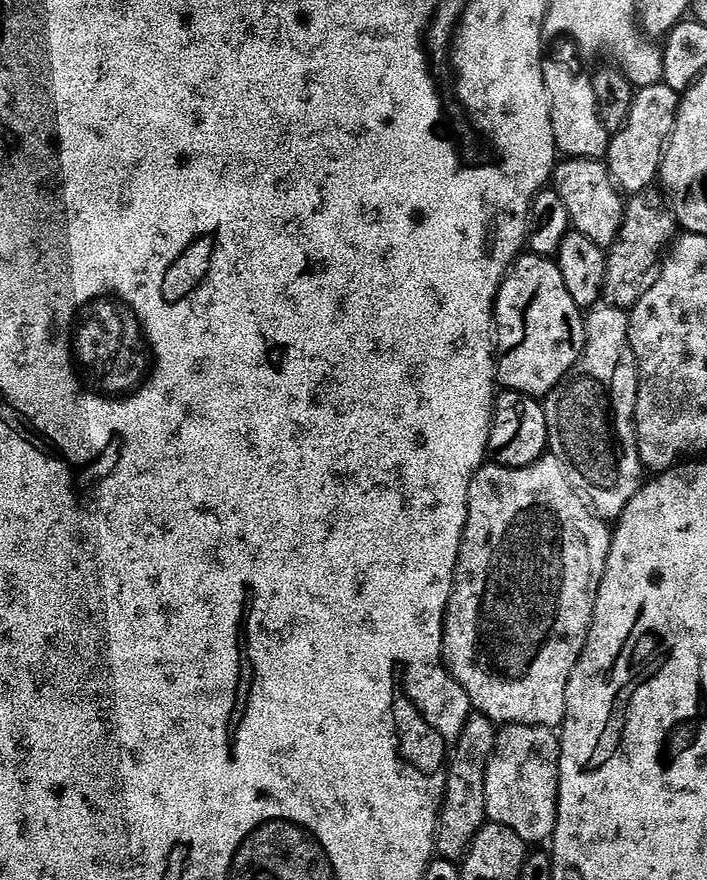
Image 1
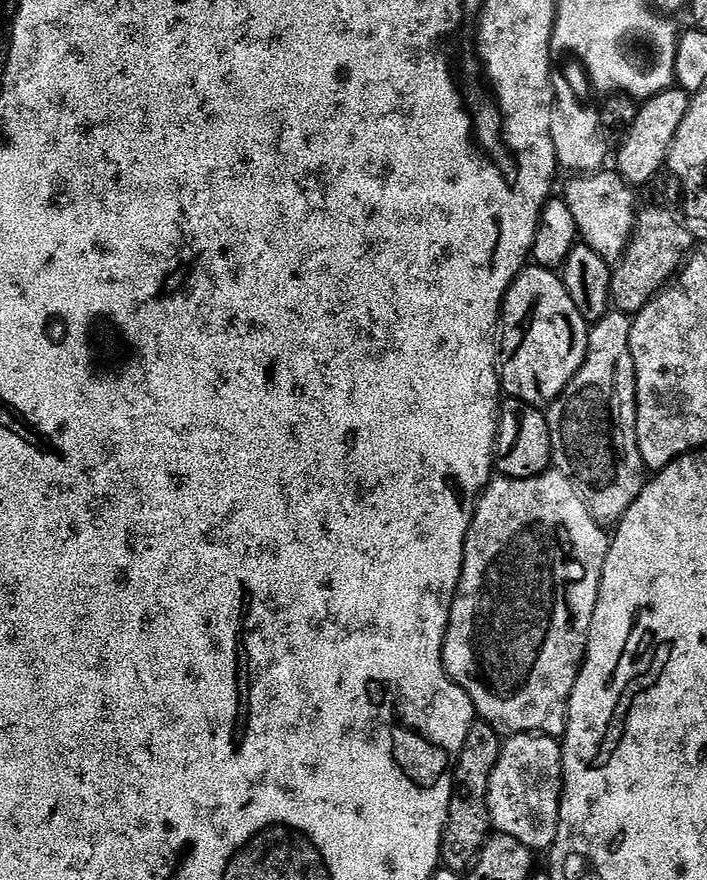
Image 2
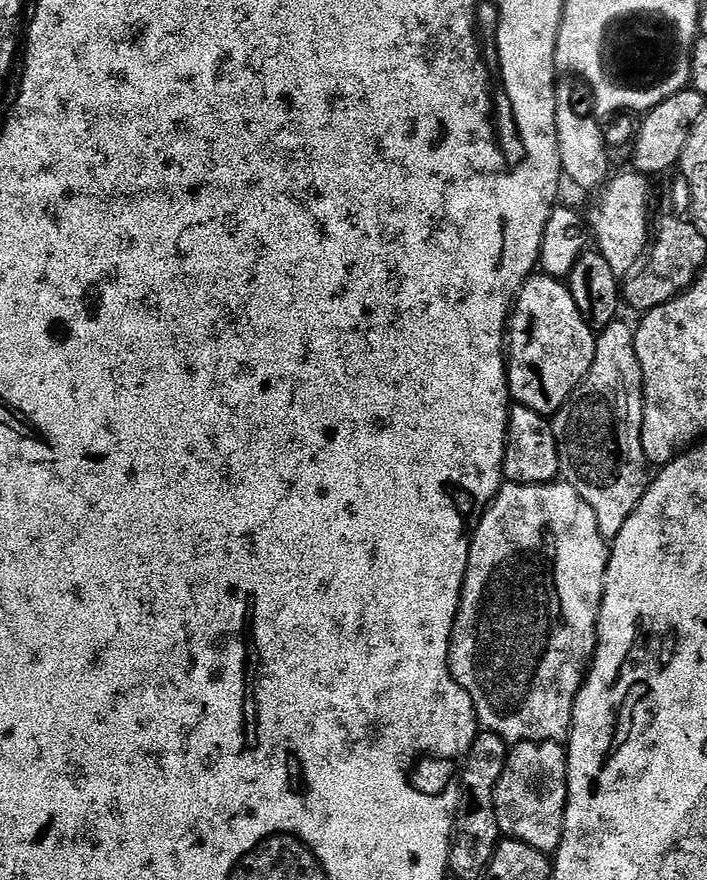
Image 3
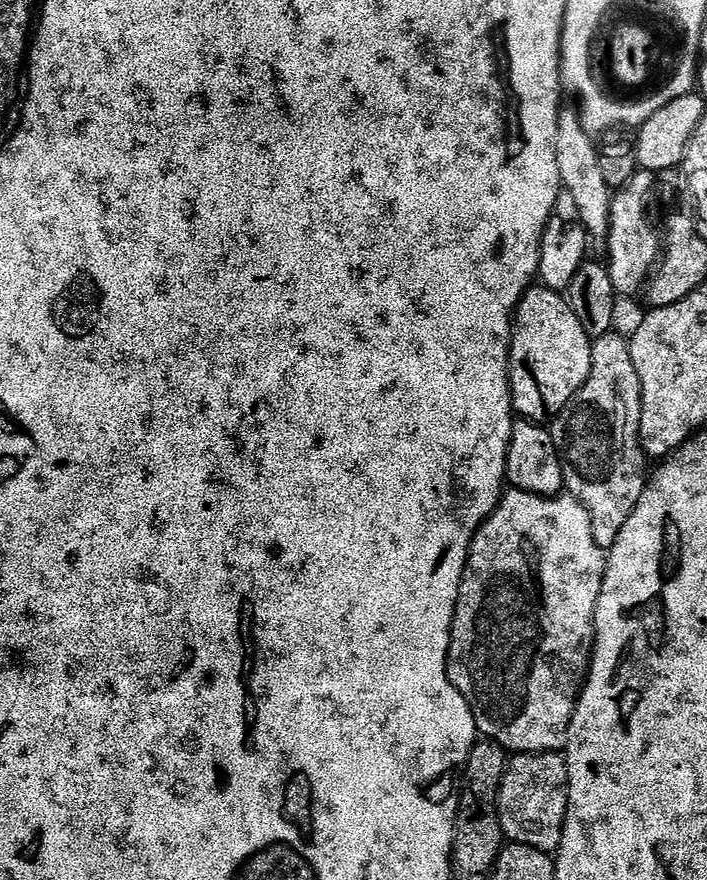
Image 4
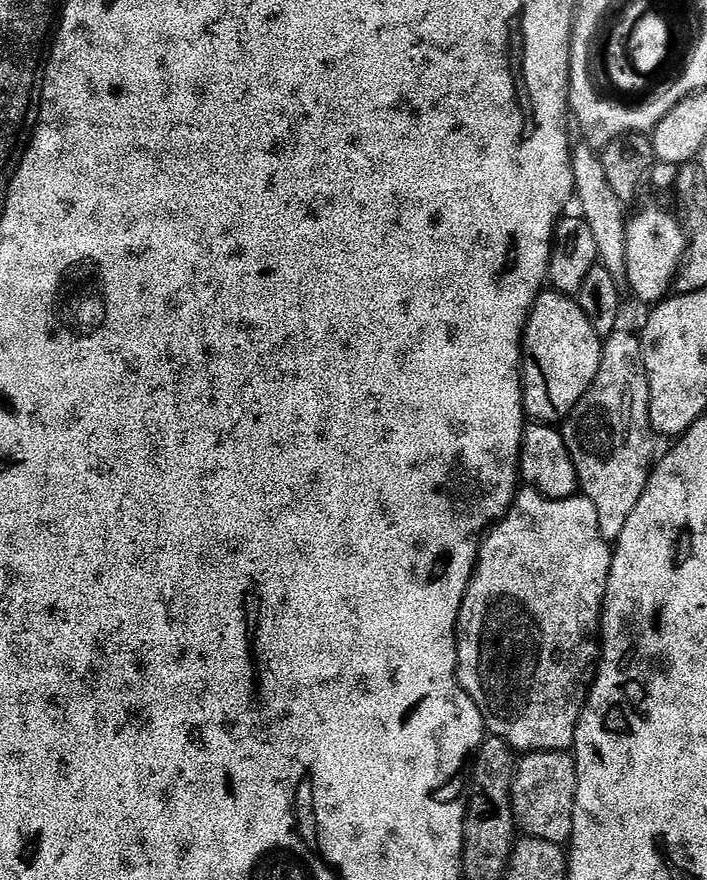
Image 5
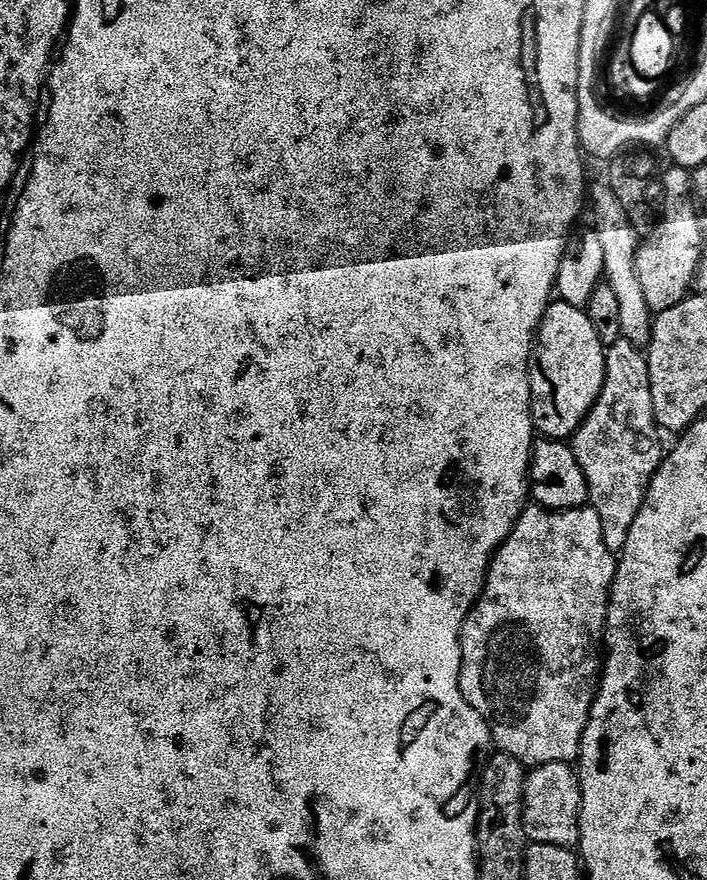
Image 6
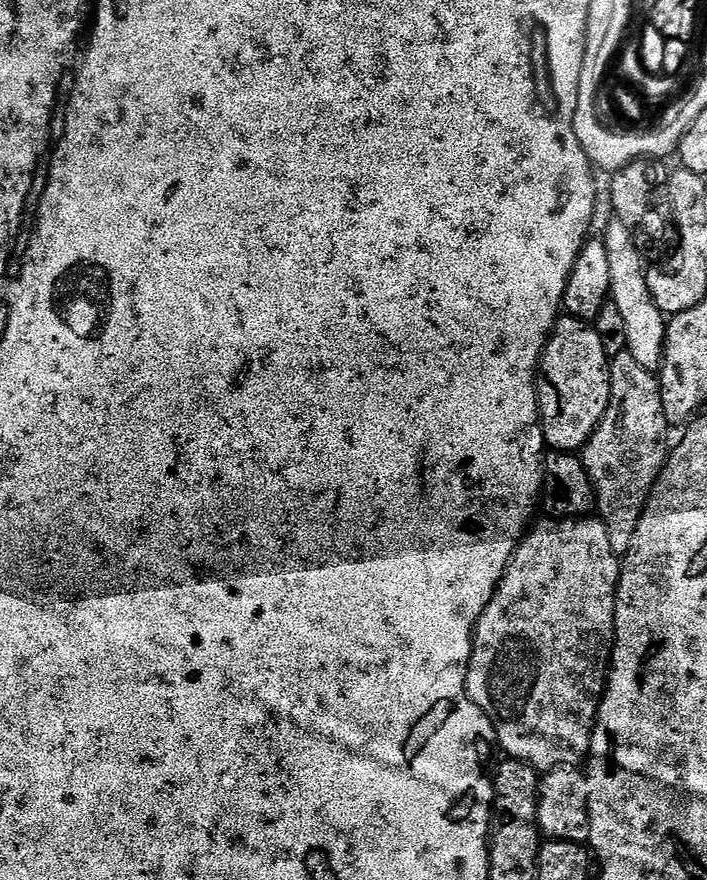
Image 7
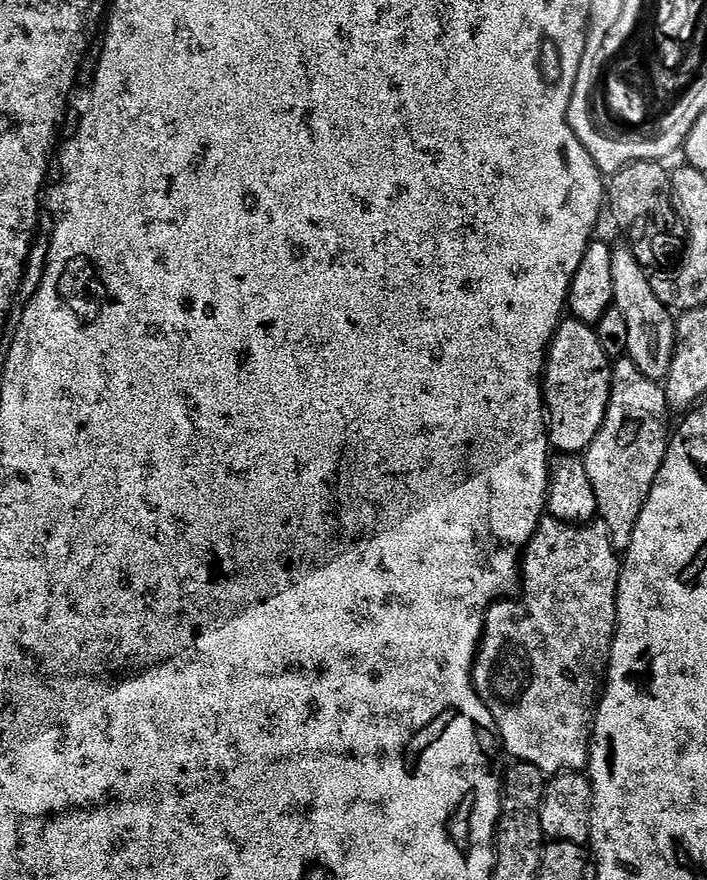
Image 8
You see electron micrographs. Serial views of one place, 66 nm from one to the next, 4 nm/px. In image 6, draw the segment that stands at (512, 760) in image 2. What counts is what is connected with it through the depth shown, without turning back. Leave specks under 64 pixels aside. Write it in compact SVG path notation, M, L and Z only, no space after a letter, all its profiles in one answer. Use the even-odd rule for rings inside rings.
M542 764L531 769L524 782L524 835L533 844L572 848L580 842L580 781L567 764Z

